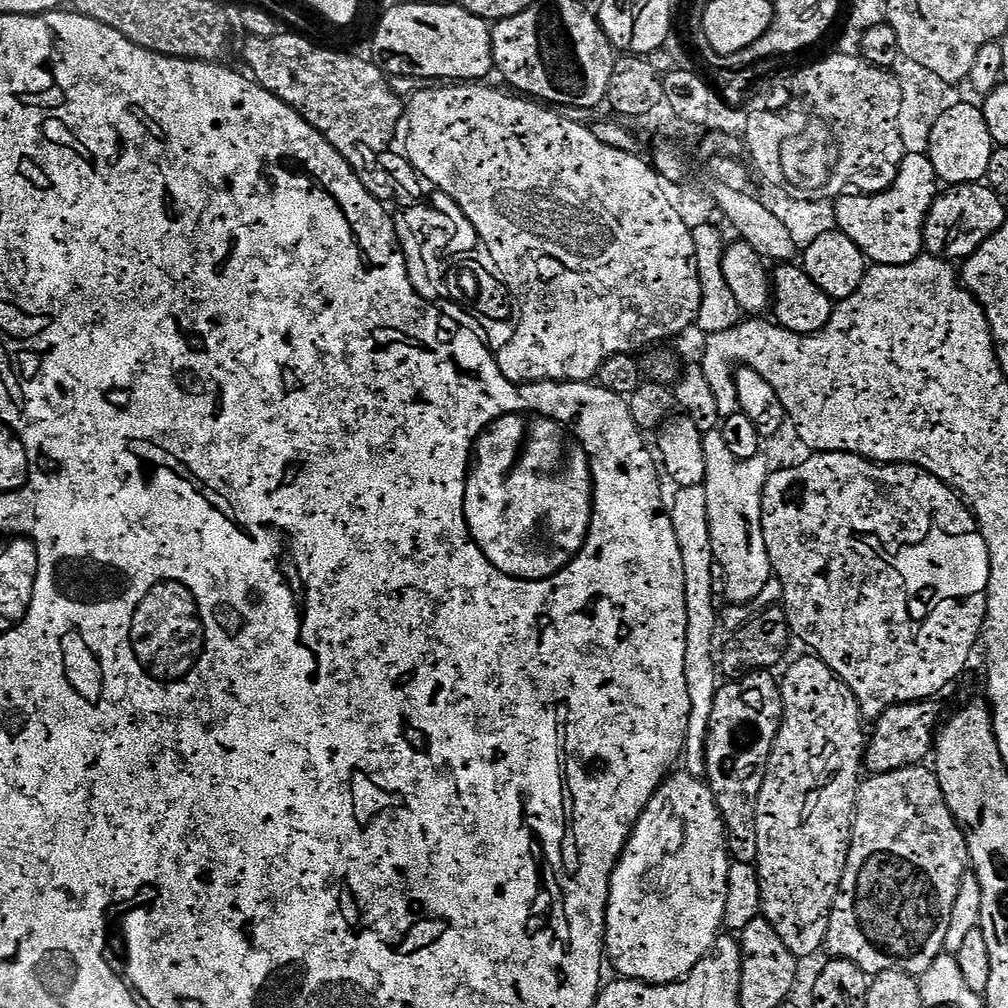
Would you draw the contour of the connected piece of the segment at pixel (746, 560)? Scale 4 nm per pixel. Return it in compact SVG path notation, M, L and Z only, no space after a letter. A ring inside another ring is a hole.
M720 430L703 433L705 454L706 504L710 518L710 538L722 576L722 592L732 602L755 602L774 577L766 538L762 530L762 498L770 475L770 464L763 455L739 460L727 448Z

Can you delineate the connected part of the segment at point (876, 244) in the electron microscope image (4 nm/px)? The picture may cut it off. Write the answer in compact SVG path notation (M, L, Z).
M909 151L900 164L900 173L891 188L875 194L845 194L835 201L838 228L858 245L873 265L909 264L919 260L926 248L925 225L928 222L928 212L938 195L936 184L938 185L938 177L932 159L924 152Z

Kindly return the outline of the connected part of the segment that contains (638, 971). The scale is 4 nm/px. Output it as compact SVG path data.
M676 770L660 785L659 790L650 798L646 810L641 814L640 821L632 829L632 837L624 848L616 869L612 872L610 894L608 895L608 913L604 927L604 946L607 959L617 968L619 975L625 980L641 980L644 984L675 984L683 980L698 966L698 962L714 946L716 937L721 935L726 910L727 880L730 865L728 855L728 833L724 827L724 818L720 815L720 807L716 805L716 796L701 777L691 776L686 770Z

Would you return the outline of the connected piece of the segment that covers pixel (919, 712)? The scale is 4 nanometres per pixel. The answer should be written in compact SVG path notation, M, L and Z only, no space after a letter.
M922 700L915 704L896 704L875 717L876 729L871 729L866 740L863 767L869 773L902 770L915 764L923 765L924 760L933 755L934 745L941 727L940 708L932 700Z

